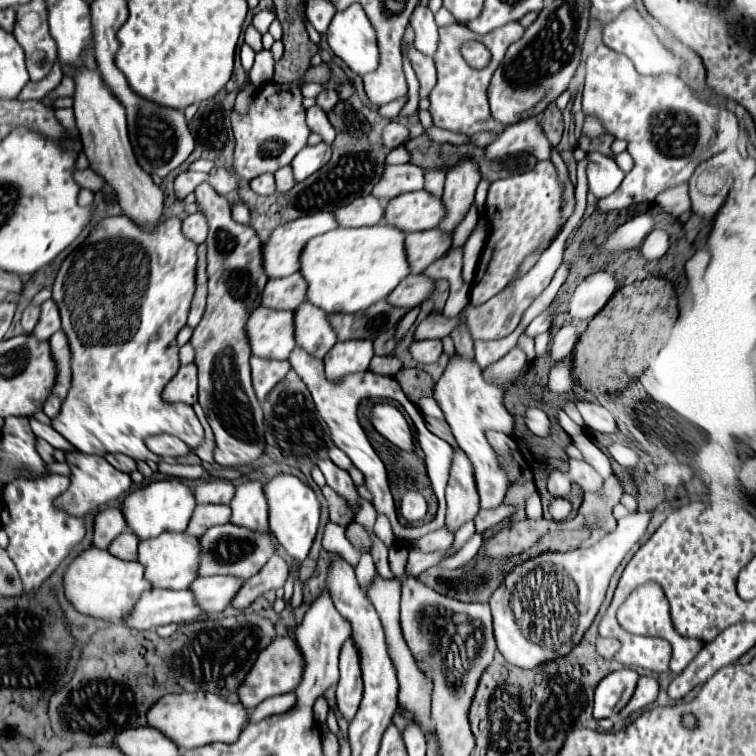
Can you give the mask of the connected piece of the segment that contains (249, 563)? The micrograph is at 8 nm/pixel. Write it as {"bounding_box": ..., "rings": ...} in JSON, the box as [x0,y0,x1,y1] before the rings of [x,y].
{"bounding_box":[197,524,275,580],"rings":[[[221,524],[221,526],[211,526],[203,536],[199,536],[199,546],[201,546],[201,560],[197,574],[199,576],[235,576],[241,580],[251,578],[261,570],[261,566],[269,560],[269,556],[275,556],[275,546],[273,538],[269,534],[253,534],[251,530],[245,530],[241,526],[233,524]]]}

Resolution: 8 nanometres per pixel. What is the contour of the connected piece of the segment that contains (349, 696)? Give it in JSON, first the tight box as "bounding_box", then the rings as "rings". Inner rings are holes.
{"bounding_box":[337,638,363,720],"rings":[[[349,638],[341,648],[339,670],[341,670],[341,678],[337,684],[337,708],[347,720],[353,720],[353,714],[357,714],[357,706],[363,696],[359,652],[353,638]]]}

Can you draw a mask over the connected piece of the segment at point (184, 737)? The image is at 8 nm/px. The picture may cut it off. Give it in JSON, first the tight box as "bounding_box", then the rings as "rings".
{"bounding_box":[147,692,249,750],"rings":[[[183,692],[183,694],[165,694],[159,698],[147,714],[147,726],[167,734],[169,740],[179,746],[179,750],[191,750],[213,742],[235,742],[241,734],[241,728],[247,724],[249,710],[245,710],[239,702],[231,704],[217,694],[203,692]]]}

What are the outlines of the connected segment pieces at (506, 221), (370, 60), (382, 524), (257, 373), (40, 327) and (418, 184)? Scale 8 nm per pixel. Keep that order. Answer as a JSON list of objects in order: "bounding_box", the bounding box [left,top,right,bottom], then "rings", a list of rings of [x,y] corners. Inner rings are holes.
[{"bounding_box":[471,160,561,306],"rings":[[[541,160],[529,172],[493,182],[489,186],[485,212],[491,222],[491,234],[471,286],[473,306],[485,304],[489,298],[497,296],[515,276],[525,256],[557,230],[557,222],[561,222],[561,186],[557,186],[557,170],[553,170],[549,160]]]},{"bounding_box":[327,4,379,76],"rings":[[[351,4],[345,10],[335,12],[327,28],[327,42],[331,50],[361,76],[379,66],[375,30],[359,4]]]},{"bounding_box":[374,515,395,548],"rings":[[[378,515],[374,525],[374,532],[389,548],[395,543],[395,537],[388,519],[384,515]]]},{"bounding_box":[251,358,289,402],"rings":[[[251,358],[251,370],[253,370],[253,388],[257,392],[257,398],[263,402],[265,396],[273,390],[277,382],[281,382],[289,372],[287,360],[269,360],[269,358]]]},{"bounding_box":[33,300,61,342],"rings":[[[47,300],[43,306],[41,306],[41,318],[39,318],[39,324],[35,326],[35,332],[33,336],[43,342],[43,340],[49,340],[57,330],[61,330],[61,318],[59,318],[59,310],[57,310],[57,304],[53,300]]]},{"bounding_box":[371,164,425,200],"rings":[[[413,164],[385,166],[383,176],[379,178],[377,186],[373,186],[371,190],[371,196],[379,200],[389,200],[403,192],[423,190],[423,182],[425,182],[425,176],[419,166],[413,166]]]}]

